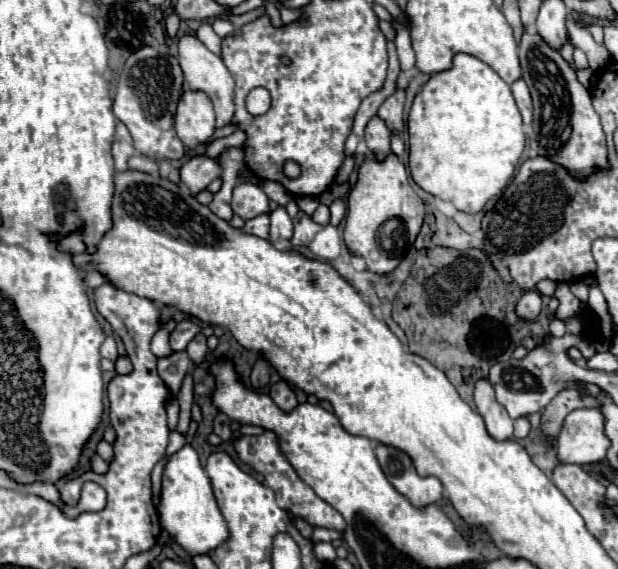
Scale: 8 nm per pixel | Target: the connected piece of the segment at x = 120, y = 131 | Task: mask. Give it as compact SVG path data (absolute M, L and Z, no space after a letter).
M117 121L117 131L115 131L111 151L113 151L113 159L115 159L115 169L117 171L127 171L127 159L131 155L135 155L135 149L133 149L131 133L121 121Z

